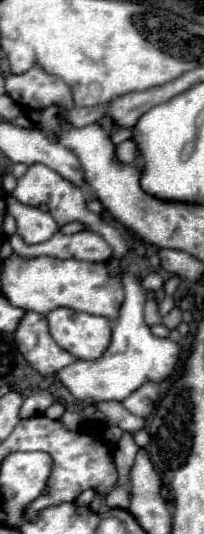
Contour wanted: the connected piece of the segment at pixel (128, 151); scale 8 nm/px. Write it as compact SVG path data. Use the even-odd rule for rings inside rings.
M124 141L124 143L116 145L114 157L116 157L118 163L124 163L124 165L136 165L136 163L138 163L136 143L132 143L132 141Z

